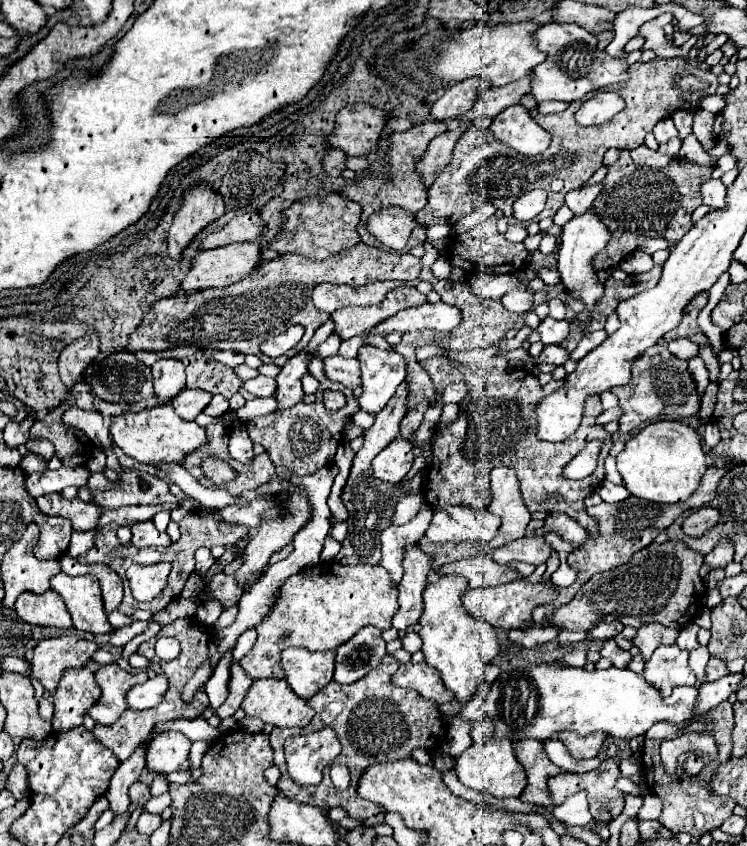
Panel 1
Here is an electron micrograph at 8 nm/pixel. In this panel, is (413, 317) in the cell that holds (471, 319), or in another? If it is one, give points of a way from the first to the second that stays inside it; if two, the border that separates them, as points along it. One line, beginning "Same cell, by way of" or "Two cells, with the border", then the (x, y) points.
Two cells, with the border (401, 335), (427, 329), (445, 332), (456, 328), (462, 319), (460, 309), (446, 304), (442, 300)

